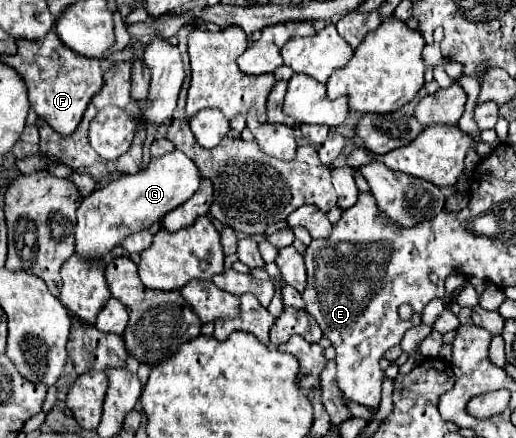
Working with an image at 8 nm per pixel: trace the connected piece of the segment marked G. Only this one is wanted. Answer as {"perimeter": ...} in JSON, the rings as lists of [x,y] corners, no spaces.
{"perimeter":[[[173,151],[151,159],[147,169],[135,175],[121,175],[119,179],[113,179],[107,185],[95,189],[81,201],[77,211],[75,253],[85,261],[105,259],[117,245],[121,245],[121,239],[149,229],[163,215],[187,201],[199,189],[199,181],[201,175],[197,165],[185,153]]]}

